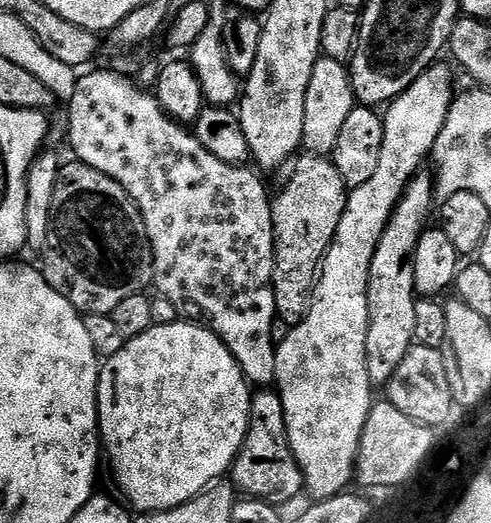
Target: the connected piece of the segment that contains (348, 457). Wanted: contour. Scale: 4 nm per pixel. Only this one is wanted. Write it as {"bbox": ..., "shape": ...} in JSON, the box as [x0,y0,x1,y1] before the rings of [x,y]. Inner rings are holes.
{"bbox":[274,62,456,501],"shape":[[[435,62],[431,64],[430,69],[424,74],[420,74],[420,78],[416,78],[416,82],[412,82],[412,86],[408,86],[408,90],[404,90],[404,94],[400,94],[395,100],[391,100],[385,105],[384,115],[382,116],[382,125],[384,126],[384,146],[380,146],[380,163],[376,166],[376,174],[372,174],[372,178],[368,178],[368,182],[364,182],[364,186],[353,189],[346,197],[346,209],[340,218],[340,226],[334,235],[334,241],[330,244],[326,256],[322,259],[322,266],[318,273],[318,279],[314,286],[314,294],[310,297],[310,309],[306,311],[306,317],[298,324],[291,327],[288,338],[284,338],[284,342],[276,345],[274,354],[274,384],[276,391],[282,398],[284,406],[284,418],[286,419],[286,433],[290,439],[290,449],[294,451],[294,457],[298,463],[298,470],[302,473],[302,482],[305,491],[311,492],[315,501],[330,499],[338,493],[345,493],[352,484],[353,476],[356,472],[356,461],[358,458],[358,447],[360,446],[360,438],[362,431],[366,425],[366,419],[372,407],[372,399],[370,400],[370,391],[372,385],[370,375],[368,374],[368,366],[366,365],[366,343],[368,342],[368,274],[372,270],[372,258],[376,254],[376,246],[380,246],[380,238],[384,234],[384,230],[388,226],[388,222],[394,213],[394,207],[400,202],[400,198],[404,194],[404,190],[410,185],[410,181],[423,171],[422,164],[427,159],[431,159],[434,147],[436,146],[436,138],[440,138],[440,130],[444,130],[446,119],[450,113],[450,105],[456,99],[456,91],[454,92],[454,72],[455,69],[449,63]]]}

